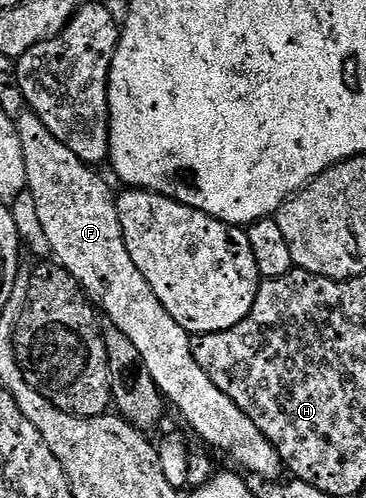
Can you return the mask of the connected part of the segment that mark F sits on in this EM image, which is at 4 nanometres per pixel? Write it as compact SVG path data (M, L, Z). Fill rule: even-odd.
M23 111L17 114L16 122L27 165L28 196L34 200L34 213L54 252L53 260L78 280L100 309L102 304L101 312L110 316L109 324L122 329L124 335L136 343L136 351L140 351L140 359L144 359L144 367L148 367L163 398L182 412L183 419L208 444L223 449L239 461L247 474L255 473L266 477L262 479L267 482L277 482L283 476L284 466L276 447L262 434L260 427L212 383L204 367L196 363L191 334L164 311L160 299L156 299L150 284L140 275L136 263L132 263L132 255L128 255L124 243L115 194L110 194L109 187L94 174L97 172L68 151L36 114Z

